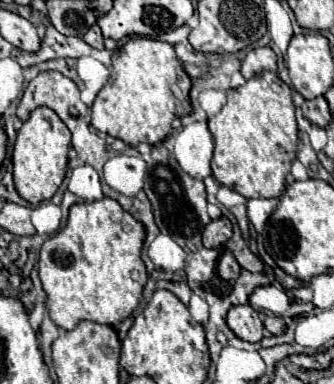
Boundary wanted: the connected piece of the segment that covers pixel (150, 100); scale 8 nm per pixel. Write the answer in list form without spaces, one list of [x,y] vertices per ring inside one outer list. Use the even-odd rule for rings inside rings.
[[[134,37],[112,53],[112,73],[108,83],[96,95],[92,105],[92,125],[110,137],[118,137],[130,145],[160,143],[172,131],[172,121],[178,117],[176,95],[172,87],[180,89],[180,81],[192,85],[174,47],[166,41],[148,37]]]

